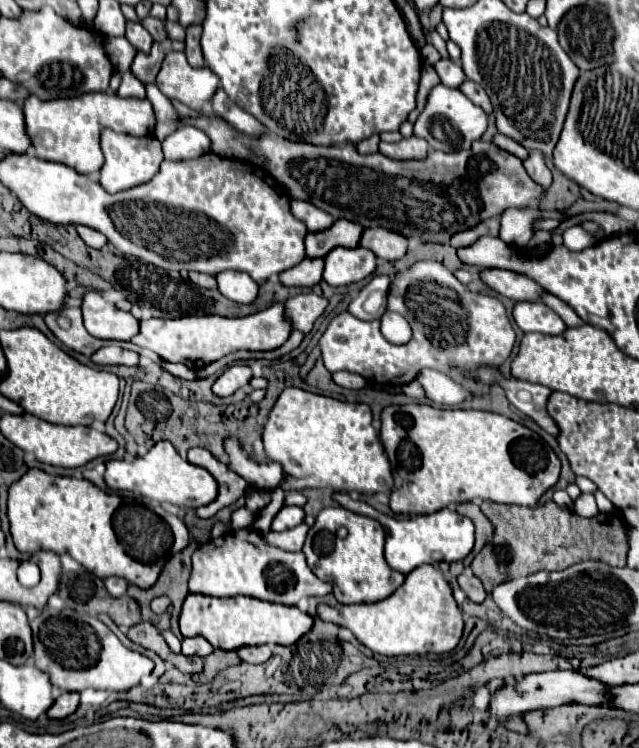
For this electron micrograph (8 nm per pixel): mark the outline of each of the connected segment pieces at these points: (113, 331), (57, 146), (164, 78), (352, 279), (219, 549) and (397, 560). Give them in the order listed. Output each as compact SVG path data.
M89 291L83 297L81 309L85 319L85 329L93 337L131 341L131 337L139 333L139 321L131 313L121 311L113 303L105 301L99 291Z
M85 93L79 97L59 99L59 101L39 101L39 97L29 95L25 101L27 131L33 141L39 159L65 163L79 173L97 173L103 167L101 151L101 131L111 129L115 133L125 133L131 137L145 137L157 127L157 117L147 99L123 99L113 93Z
M177 51L167 53L155 83L165 97L177 99L195 111L201 111L201 105L213 97L219 87L219 81L209 67L195 69L187 63L185 53Z
M363 247L333 249L325 257L323 281L331 287L343 287L343 285L357 283L373 273L375 261L377 257Z
M255 527L239 529L223 537L205 541L194 551L191 559L192 570L189 577L191 593L217 598L249 595L281 605L297 605L305 597L331 593L331 585L321 581L307 567L305 555L301 551L291 553L265 545L261 533Z
M441 509L429 515L417 515L415 519L393 519L391 517L389 523L383 527L387 531L385 559L391 569L405 573L405 575L423 563L463 561L473 549L473 541L475 541L473 521L449 509Z

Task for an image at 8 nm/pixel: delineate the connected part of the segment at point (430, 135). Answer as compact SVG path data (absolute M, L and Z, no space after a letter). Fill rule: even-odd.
M441 83L431 89L427 97L427 105L415 121L415 135L425 139L431 149L445 153L469 149L475 139L481 139L485 129L487 129L485 111L479 105L471 103L459 89L451 89Z

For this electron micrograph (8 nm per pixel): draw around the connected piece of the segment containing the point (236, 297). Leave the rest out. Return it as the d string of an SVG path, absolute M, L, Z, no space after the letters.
M223 271L217 275L219 291L237 303L253 303L257 297L257 283L243 271Z

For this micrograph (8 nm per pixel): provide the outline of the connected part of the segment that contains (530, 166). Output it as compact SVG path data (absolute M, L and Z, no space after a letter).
M535 151L529 153L529 157L523 161L523 165L525 165L525 169L533 181L539 181L539 185L543 185L545 189L551 185L551 171L545 165L541 153L535 153Z

